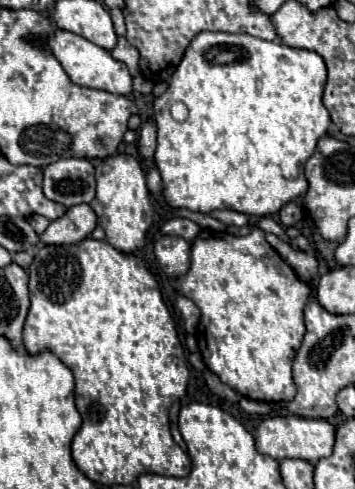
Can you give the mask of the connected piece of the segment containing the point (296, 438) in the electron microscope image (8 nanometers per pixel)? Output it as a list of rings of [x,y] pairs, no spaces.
[[[276,414],[268,416],[260,422],[256,430],[256,444],[258,452],[272,456],[276,460],[282,458],[302,458],[312,464],[316,464],[320,458],[330,456],[334,450],[334,424],[328,420],[314,420],[314,418],[302,418],[294,414]]]

